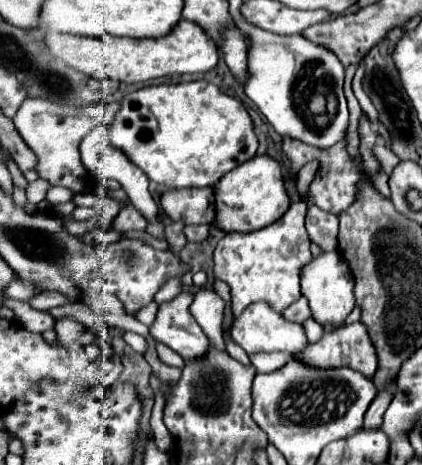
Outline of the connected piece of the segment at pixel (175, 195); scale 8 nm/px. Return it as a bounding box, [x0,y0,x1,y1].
[161,189,215,225]

